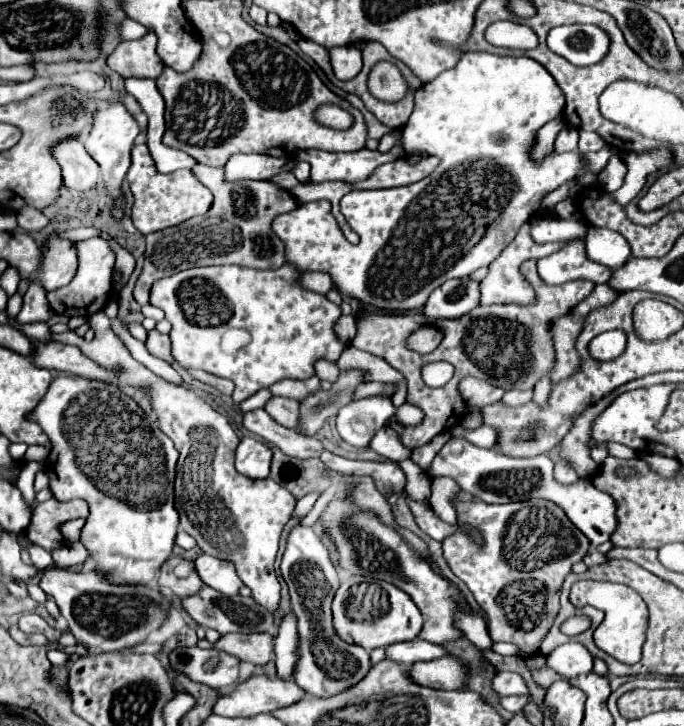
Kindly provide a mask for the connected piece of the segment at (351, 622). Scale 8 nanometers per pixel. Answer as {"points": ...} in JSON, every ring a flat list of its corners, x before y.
{"points":[[349,576,341,582,333,604,333,628,337,628,337,634,343,642,357,644,365,650,373,650,379,646,391,646,395,642,405,642,417,638,423,616,415,602,397,586,391,586,389,582,365,578,365,576]]}

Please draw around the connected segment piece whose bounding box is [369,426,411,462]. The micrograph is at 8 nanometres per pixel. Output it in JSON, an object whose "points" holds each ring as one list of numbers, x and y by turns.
{"points":[[383,426,381,432,377,432,373,436,369,448,375,450,377,454,381,454,383,458,395,460,395,462,401,462,401,460,411,456,411,450,405,450,405,446,401,446,399,436,389,426]]}

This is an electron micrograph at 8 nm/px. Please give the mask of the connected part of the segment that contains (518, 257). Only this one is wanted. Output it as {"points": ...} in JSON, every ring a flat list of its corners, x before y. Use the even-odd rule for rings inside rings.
{"points":[[538,214,530,221,525,223,525,226,521,226,521,230,517,232,517,238,513,238,513,242,503,250,503,254,489,266,489,274,483,278,481,282,481,304,533,304,535,302,535,290,533,286,521,276,519,272,519,266,529,260,529,258,543,258,543,256,549,256,557,250,561,250,566,242,537,244,533,242,531,234,529,234,529,224,537,218,545,218,546,216]]}

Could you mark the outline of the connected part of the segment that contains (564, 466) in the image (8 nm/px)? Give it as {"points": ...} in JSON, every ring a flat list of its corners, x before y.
{"points":[[557,458,557,460,555,460,555,478,557,478,557,480,563,480,565,484,571,484,571,482,575,482,579,476,577,476,577,472,575,472,565,460]]}

